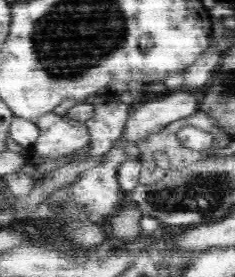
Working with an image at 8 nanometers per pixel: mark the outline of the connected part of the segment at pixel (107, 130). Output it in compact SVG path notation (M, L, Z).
M104 90L85 99L86 103L94 106L94 113L86 121L90 127L90 144L87 149L75 154L79 154L79 159L105 155L122 136L129 113L134 106L123 103L118 97L116 91L108 93L108 90Z

